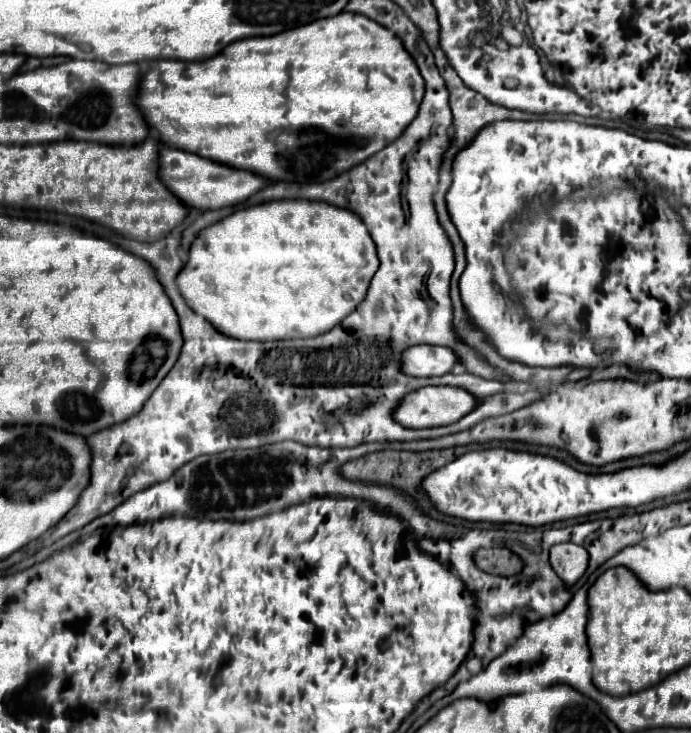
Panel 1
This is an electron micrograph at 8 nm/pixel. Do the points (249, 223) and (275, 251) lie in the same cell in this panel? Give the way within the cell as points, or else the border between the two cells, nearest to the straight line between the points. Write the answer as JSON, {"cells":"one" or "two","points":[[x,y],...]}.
{"cells":"one","points":[[259,239]]}

